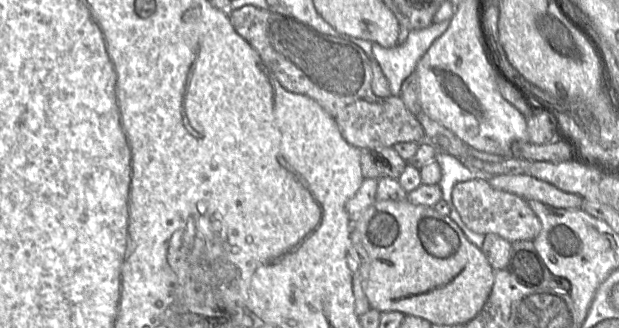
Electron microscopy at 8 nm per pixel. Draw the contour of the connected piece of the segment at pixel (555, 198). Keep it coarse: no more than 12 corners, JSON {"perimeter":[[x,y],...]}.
{"perimeter":[[499,174],[489,184],[558,209],[581,209],[583,198],[536,177]]}

